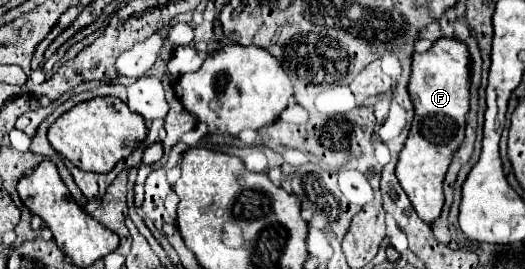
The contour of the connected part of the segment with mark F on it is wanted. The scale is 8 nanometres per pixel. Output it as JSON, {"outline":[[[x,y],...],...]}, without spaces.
{"outline":[[[441,37],[431,49],[411,57],[411,77],[407,85],[415,117],[409,137],[399,153],[397,179],[413,209],[425,223],[433,223],[443,207],[443,179],[453,153],[465,137],[465,115],[469,111],[469,51],[467,45]]]}

